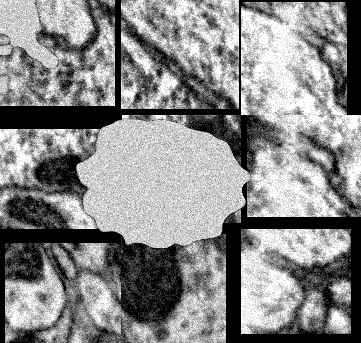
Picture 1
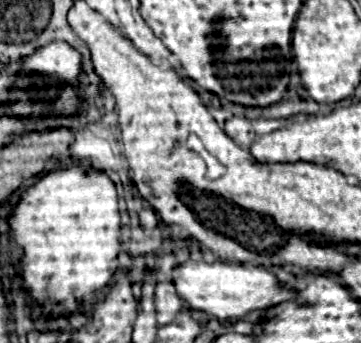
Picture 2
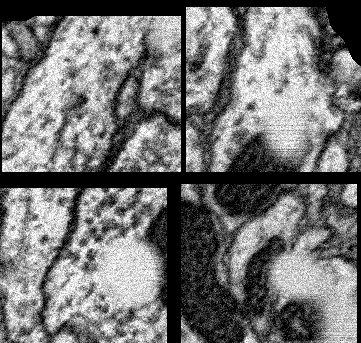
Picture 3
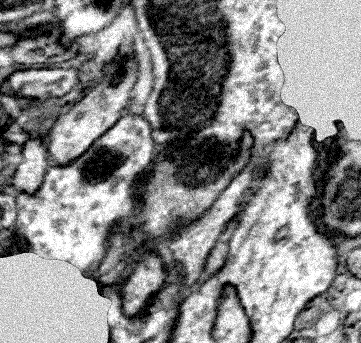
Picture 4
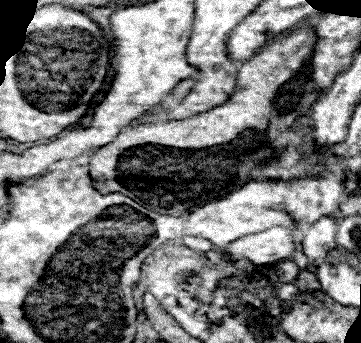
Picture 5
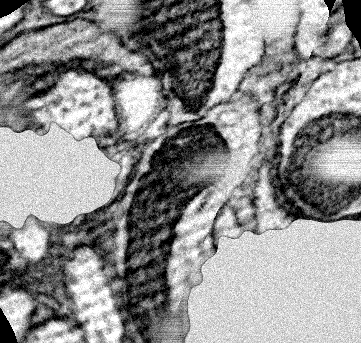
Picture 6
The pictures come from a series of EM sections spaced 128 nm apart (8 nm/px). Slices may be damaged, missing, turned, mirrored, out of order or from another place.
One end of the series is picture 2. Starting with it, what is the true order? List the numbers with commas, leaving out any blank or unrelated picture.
2, 6, 5, 4, 3, 1

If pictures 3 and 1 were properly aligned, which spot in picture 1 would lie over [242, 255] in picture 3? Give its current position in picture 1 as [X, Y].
[81, 222]

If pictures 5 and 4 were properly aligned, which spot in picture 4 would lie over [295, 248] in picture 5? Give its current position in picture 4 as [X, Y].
[43, 167]

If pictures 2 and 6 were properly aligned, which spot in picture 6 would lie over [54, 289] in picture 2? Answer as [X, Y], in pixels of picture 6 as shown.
[20, 109]

